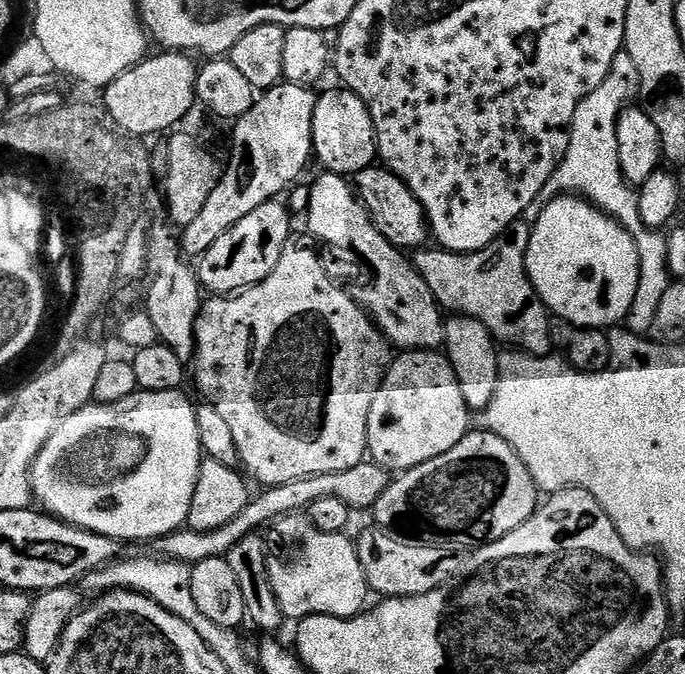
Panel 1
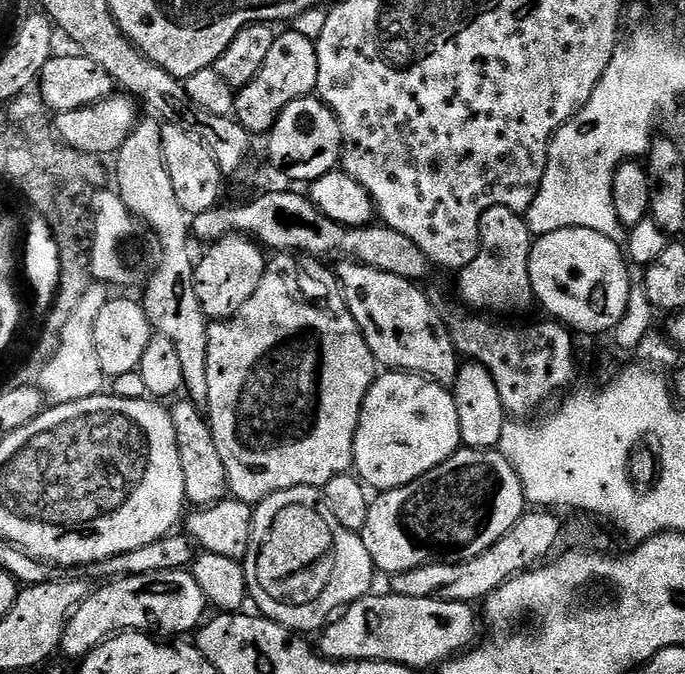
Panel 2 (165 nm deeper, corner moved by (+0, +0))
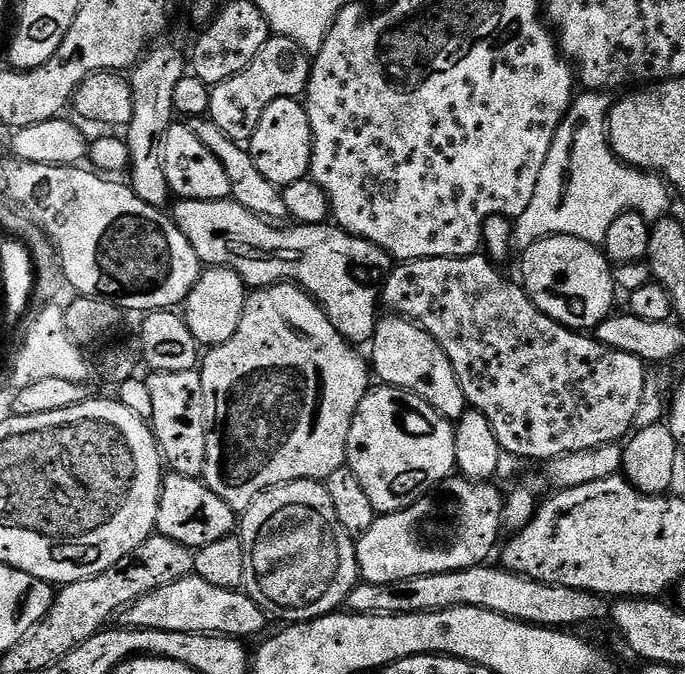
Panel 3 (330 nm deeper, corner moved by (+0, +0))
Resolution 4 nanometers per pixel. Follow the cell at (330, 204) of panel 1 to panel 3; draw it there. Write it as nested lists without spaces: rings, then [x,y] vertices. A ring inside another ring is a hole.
[[[384,314],[372,332],[372,356],[370,368],[381,385],[389,388],[410,390],[421,396],[440,416],[453,422],[460,419],[466,410],[466,401],[462,394],[462,386],[458,382],[458,374],[454,374],[454,366],[450,366],[450,358],[446,358],[446,350],[438,346],[438,342],[425,328],[419,328],[411,320],[395,314]]]

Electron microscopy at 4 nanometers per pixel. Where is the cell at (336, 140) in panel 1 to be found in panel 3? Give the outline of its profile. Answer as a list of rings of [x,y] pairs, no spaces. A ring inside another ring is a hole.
[[[278,98],[278,102],[270,102],[262,114],[262,122],[258,122],[258,130],[254,130],[250,151],[254,166],[258,166],[270,182],[283,186],[305,179],[312,166],[312,131],[307,107],[296,98]]]

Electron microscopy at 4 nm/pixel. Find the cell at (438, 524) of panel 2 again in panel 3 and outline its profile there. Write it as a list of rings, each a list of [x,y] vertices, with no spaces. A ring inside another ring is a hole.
[[[453,474],[443,480],[440,487],[433,488],[427,496],[400,512],[386,512],[377,515],[376,521],[355,541],[356,566],[360,580],[381,584],[398,582],[402,578],[414,578],[418,574],[442,574],[463,568],[483,565],[492,552],[500,532],[504,528],[505,493],[495,488],[495,483],[483,480],[469,480],[468,477]]]

